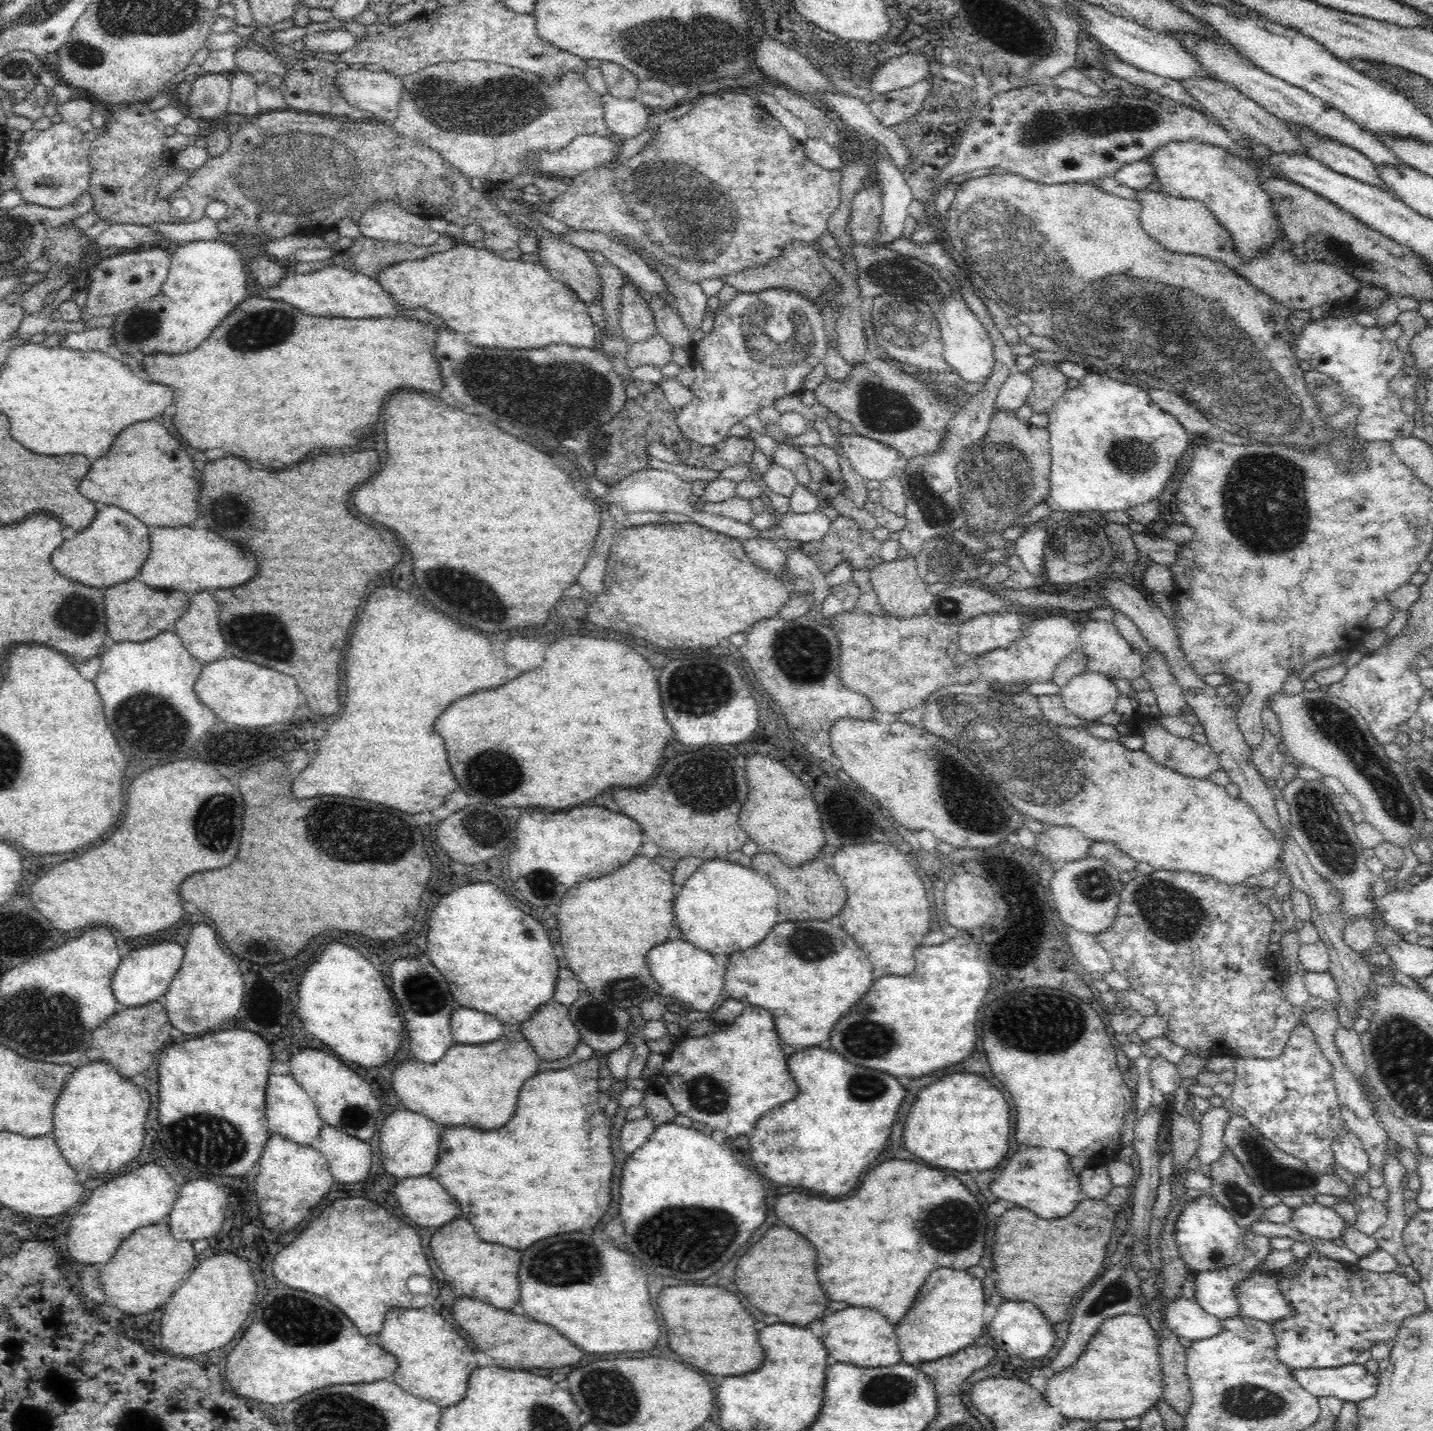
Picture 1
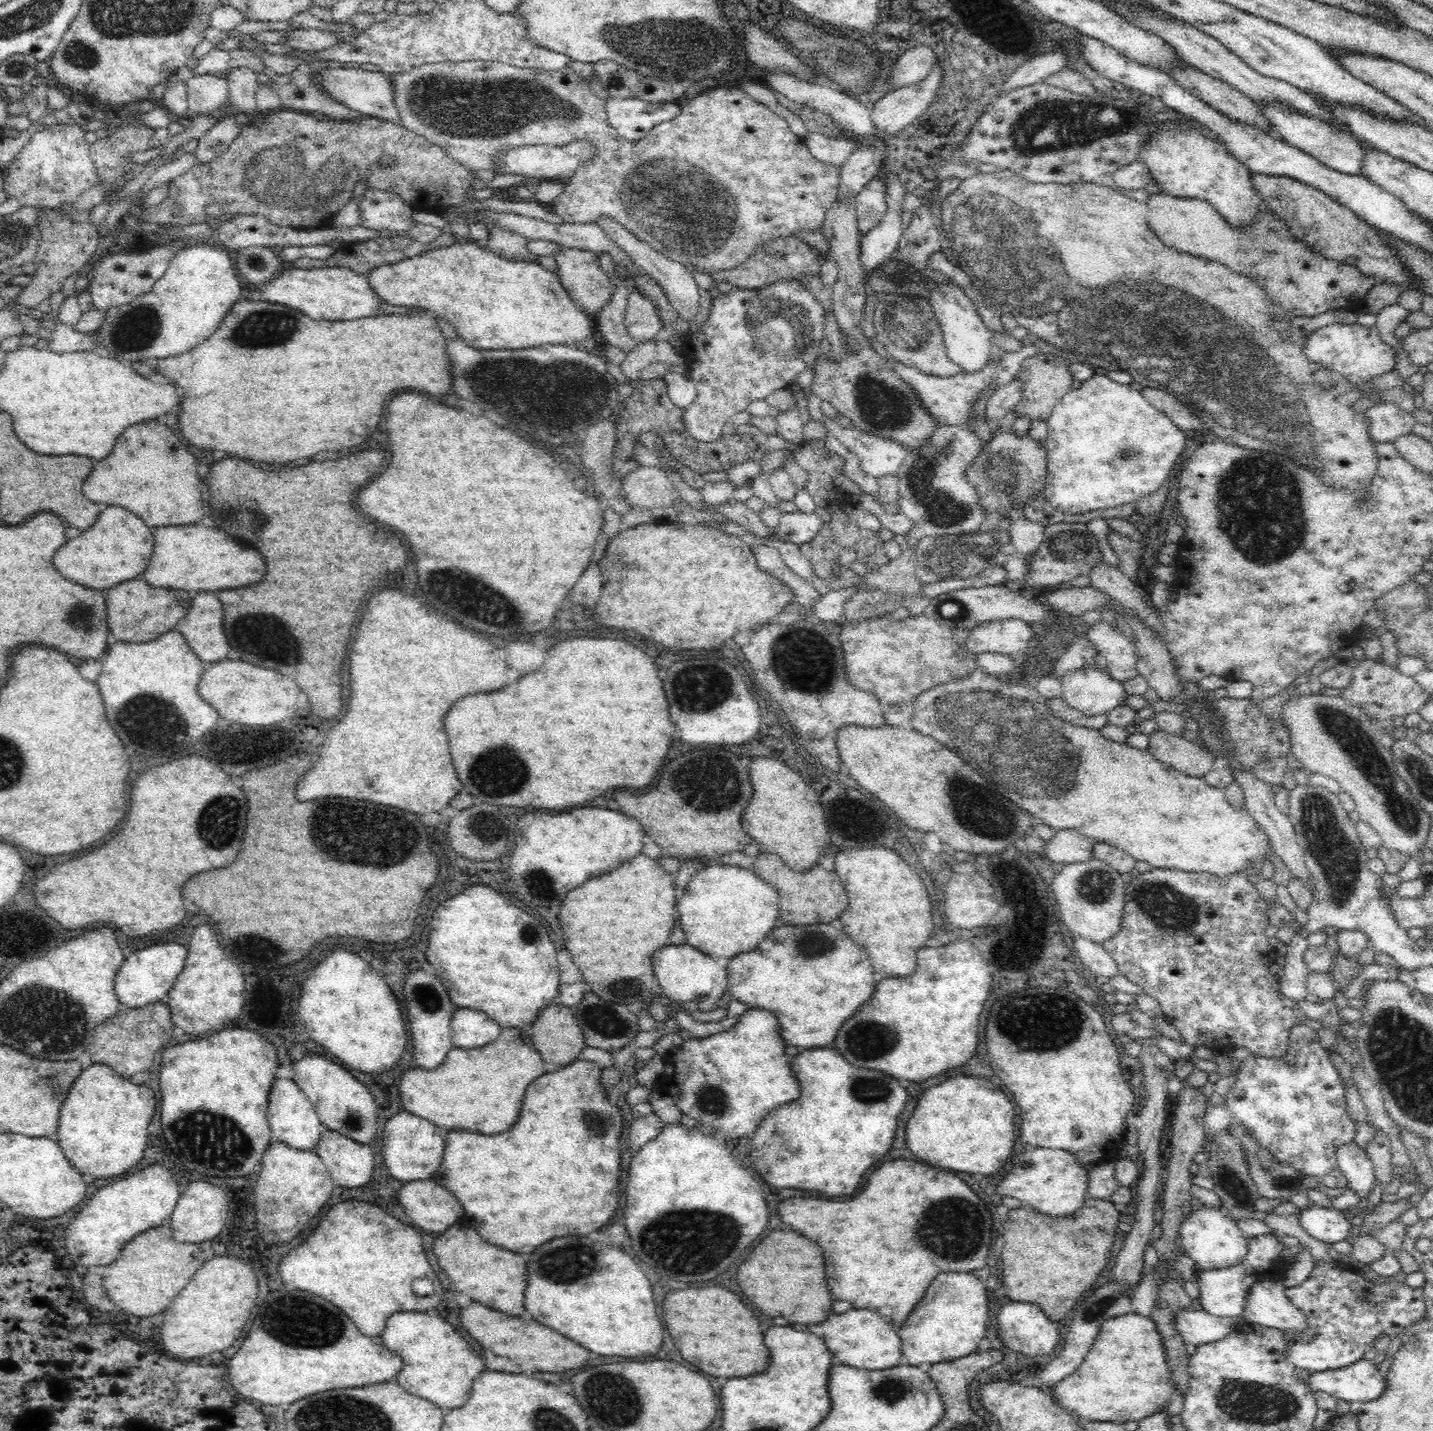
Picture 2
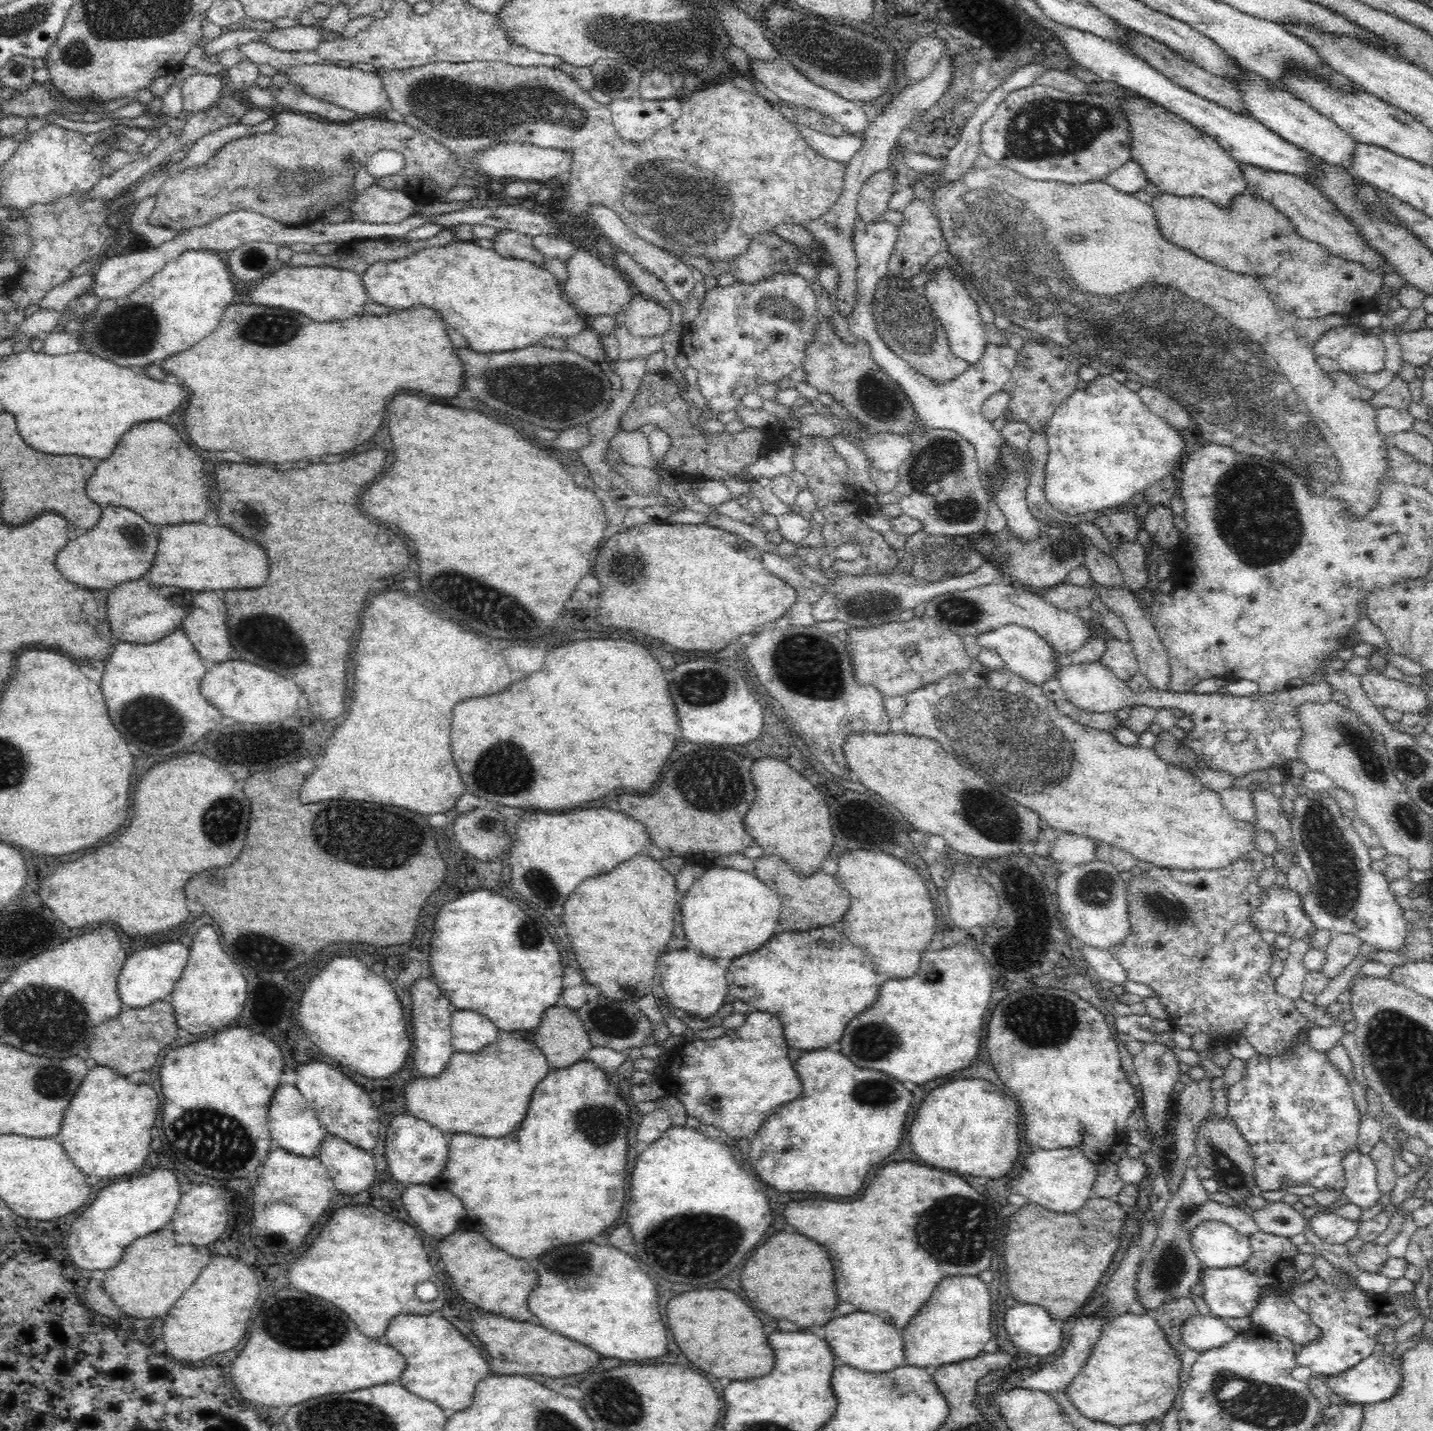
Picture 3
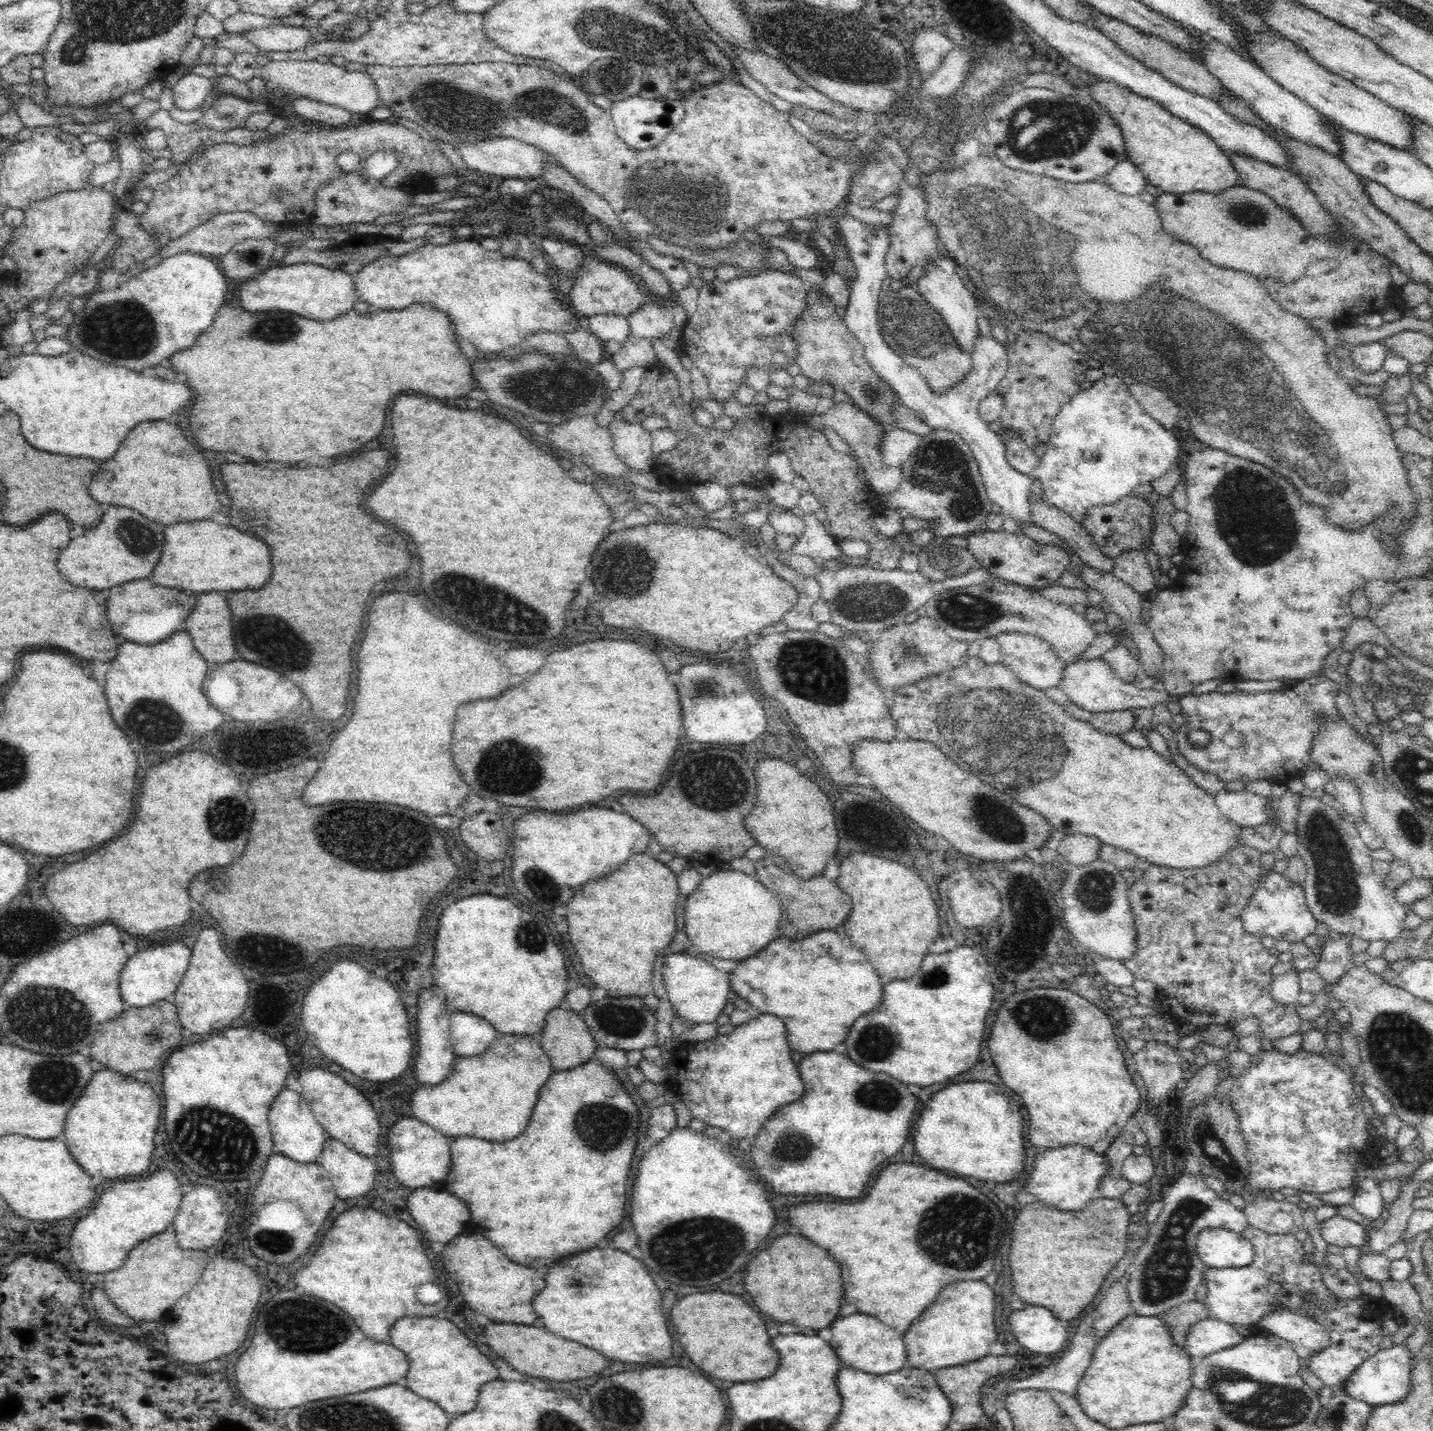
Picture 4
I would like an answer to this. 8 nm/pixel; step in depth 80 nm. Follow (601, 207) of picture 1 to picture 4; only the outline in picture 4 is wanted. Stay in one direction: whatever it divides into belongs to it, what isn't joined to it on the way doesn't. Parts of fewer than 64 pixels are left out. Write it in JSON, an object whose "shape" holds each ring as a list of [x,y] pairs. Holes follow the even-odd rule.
{"shape":[[[502,61],[466,63],[466,64],[432,64],[430,66],[415,67],[385,67],[379,64],[368,65],[366,72],[374,79],[380,102],[383,106],[392,110],[397,116],[407,118],[414,123],[414,127],[425,133],[431,139],[441,140],[457,147],[462,143],[473,143],[496,137],[513,138],[526,144],[533,144],[536,148],[551,154],[560,165],[568,172],[572,173],[573,178],[580,182],[580,185],[586,191],[594,191],[608,201],[612,210],[619,216],[621,224],[628,232],[641,238],[648,238],[650,235],[658,237],[668,243],[676,244],[680,247],[690,249],[727,249],[732,243],[741,239],[743,232],[754,231],[758,223],[772,222],[781,220],[799,219],[802,217],[818,216],[828,213],[834,209],[844,196],[850,191],[850,174],[852,167],[840,158],[828,156],[816,148],[804,135],[800,134],[789,121],[789,115],[776,109],[768,102],[764,102],[754,94],[754,92],[743,85],[732,83],[731,81],[714,82],[707,86],[697,87],[690,95],[681,98],[684,105],[684,116],[682,120],[666,136],[662,142],[654,144],[652,148],[646,150],[636,150],[630,148],[618,135],[615,129],[611,110],[604,110],[597,104],[590,101],[589,94],[582,92],[579,87],[568,79],[560,76],[546,67],[538,65],[516,65],[514,63],[505,63]]]}

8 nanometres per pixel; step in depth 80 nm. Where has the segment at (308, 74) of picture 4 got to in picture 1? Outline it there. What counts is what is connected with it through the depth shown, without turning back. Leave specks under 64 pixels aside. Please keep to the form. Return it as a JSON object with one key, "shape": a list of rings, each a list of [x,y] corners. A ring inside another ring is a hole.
{"shape":[[[367,69],[339,70],[336,83],[348,104],[373,114],[374,119],[391,122],[398,116],[404,96],[401,77],[388,71],[371,72]]]}

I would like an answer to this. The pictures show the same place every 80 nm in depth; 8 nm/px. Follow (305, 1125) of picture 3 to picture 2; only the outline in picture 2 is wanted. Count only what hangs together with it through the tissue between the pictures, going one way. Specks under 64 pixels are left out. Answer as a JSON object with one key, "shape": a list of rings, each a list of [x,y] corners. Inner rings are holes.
{"shape":[[[274,1078],[268,1098],[268,1122],[271,1140],[281,1140],[300,1150],[312,1150],[320,1136],[328,1129],[319,1119],[314,1105],[291,1078]]]}

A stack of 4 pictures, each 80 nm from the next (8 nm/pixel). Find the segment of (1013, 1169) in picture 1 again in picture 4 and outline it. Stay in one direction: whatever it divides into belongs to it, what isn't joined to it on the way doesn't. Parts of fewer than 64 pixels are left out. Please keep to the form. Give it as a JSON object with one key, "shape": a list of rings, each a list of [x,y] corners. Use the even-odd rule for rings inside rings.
{"shape":[[[1078,1143],[1068,1148],[1056,1148],[1056,1150],[1048,1150],[1048,1152],[1040,1152],[1034,1156],[1034,1170],[1030,1172],[1030,1178],[1024,1184],[1024,1190],[1034,1194],[1036,1200],[1044,1202],[1044,1204],[1056,1208],[1058,1210],[1078,1210],[1086,1206],[1090,1200],[1097,1197],[1097,1188],[1100,1186],[1100,1180],[1110,1167],[1108,1157],[1092,1151],[1090,1148],[1083,1147]]]}

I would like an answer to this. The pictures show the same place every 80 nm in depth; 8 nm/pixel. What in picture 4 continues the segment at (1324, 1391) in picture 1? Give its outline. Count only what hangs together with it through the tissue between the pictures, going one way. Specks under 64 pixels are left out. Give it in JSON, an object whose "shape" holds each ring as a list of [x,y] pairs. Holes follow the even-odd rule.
{"shape":[[[1392,1345],[1391,1348],[1379,1350],[1374,1356],[1368,1357],[1351,1376],[1343,1383],[1342,1393],[1369,1405],[1394,1404],[1409,1394],[1411,1384],[1412,1360],[1416,1360],[1412,1352],[1406,1350],[1404,1345]]]}

